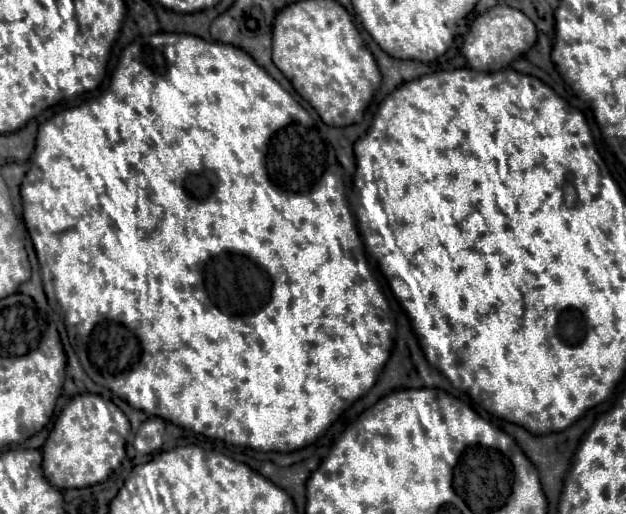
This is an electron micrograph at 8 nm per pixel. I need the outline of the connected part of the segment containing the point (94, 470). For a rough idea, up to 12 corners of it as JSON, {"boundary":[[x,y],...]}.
{"boundary":[[75,396],[43,446],[59,490],[107,480],[126,457],[128,418]]}

